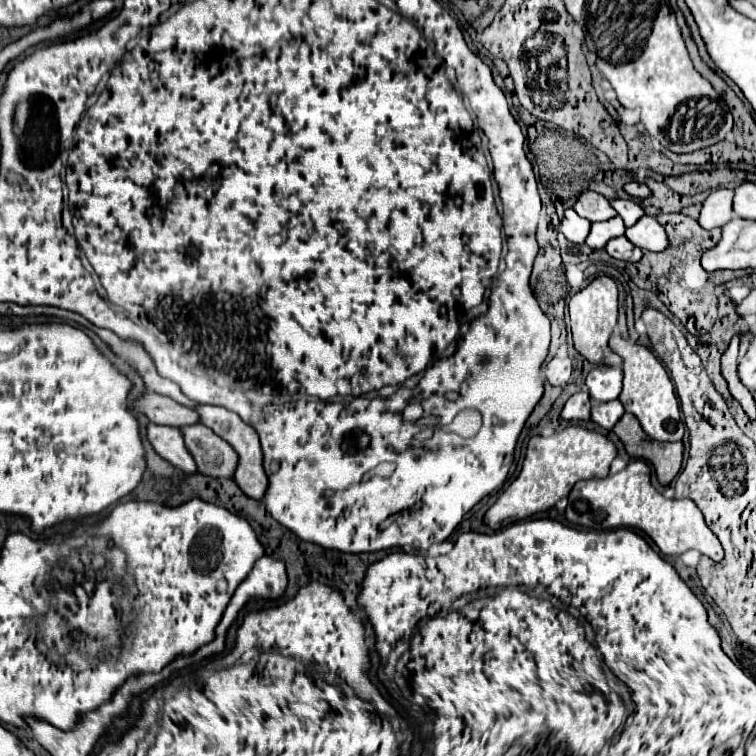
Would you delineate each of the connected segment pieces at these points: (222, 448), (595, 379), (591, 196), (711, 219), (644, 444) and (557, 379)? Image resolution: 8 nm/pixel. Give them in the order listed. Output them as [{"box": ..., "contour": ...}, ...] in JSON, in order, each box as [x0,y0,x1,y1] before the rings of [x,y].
[{"box":[181,425,237,477],"contour":[[[189,425],[181,427],[185,435],[185,445],[189,447],[199,473],[209,477],[233,477],[237,469],[237,451],[225,443],[219,435],[215,435],[205,425]]]},{"box":[587,365,623,403],"contour":[[[599,365],[587,375],[587,389],[591,399],[599,403],[607,403],[619,397],[621,393],[621,381],[623,381],[623,371],[619,367],[607,367]]]},{"box":[573,191,617,223],"contour":[[[585,191],[585,193],[577,199],[577,203],[575,203],[573,209],[575,209],[581,217],[589,219],[591,223],[607,221],[607,219],[611,219],[611,217],[617,215],[615,209],[611,207],[611,203],[609,203],[603,195],[599,195],[599,193],[595,193],[595,191]]]},{"box":[699,189,733,229],"contour":[[[715,189],[707,195],[707,199],[703,201],[701,213],[699,213],[699,225],[703,229],[715,229],[715,227],[723,227],[727,221],[731,221],[731,199],[733,199],[733,191],[731,189]]]},{"box":[613,413,683,485],"contour":[[[625,413],[617,421],[617,425],[613,427],[613,433],[623,441],[625,451],[631,457],[649,461],[655,467],[655,475],[661,485],[669,485],[675,479],[675,475],[681,469],[681,459],[683,459],[681,441],[657,443],[655,439],[649,439],[649,435],[645,435],[639,421],[631,413]]]},{"box":[543,357,571,387],"contour":[[[553,357],[545,367],[543,367],[543,373],[547,377],[547,381],[551,385],[559,385],[559,387],[565,387],[569,377],[571,377],[571,359],[569,357]]]}]

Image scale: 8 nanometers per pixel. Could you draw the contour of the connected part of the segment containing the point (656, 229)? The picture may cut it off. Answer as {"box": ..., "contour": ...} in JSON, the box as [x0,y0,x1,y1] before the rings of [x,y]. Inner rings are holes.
{"box":[625,215,669,251],"contour":[[[643,215],[633,227],[627,229],[625,237],[637,245],[639,249],[647,249],[647,251],[665,251],[669,247],[669,237],[665,233],[665,229],[657,223],[657,219]]]}

